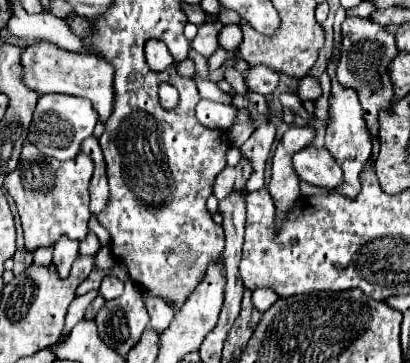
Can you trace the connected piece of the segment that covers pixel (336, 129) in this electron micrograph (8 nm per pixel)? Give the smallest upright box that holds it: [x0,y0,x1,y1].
[300,64,371,198]

